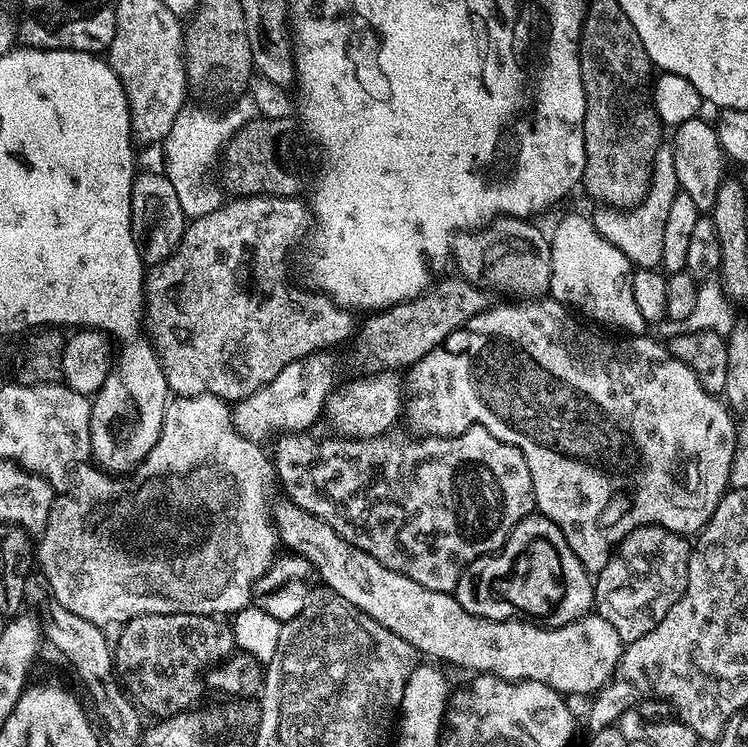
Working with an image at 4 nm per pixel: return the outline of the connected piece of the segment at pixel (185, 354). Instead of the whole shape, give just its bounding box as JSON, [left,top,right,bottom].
[144,196,358,402]

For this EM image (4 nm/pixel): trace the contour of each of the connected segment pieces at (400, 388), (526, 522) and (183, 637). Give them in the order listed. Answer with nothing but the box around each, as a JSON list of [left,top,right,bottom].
[[323,370,406,440],[454,514,594,628],[114,614,236,720]]

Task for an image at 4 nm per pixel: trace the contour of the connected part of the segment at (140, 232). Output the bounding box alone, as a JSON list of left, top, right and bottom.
[130,171,186,266]

